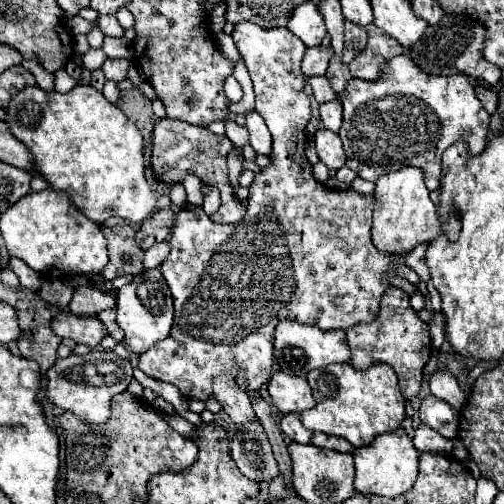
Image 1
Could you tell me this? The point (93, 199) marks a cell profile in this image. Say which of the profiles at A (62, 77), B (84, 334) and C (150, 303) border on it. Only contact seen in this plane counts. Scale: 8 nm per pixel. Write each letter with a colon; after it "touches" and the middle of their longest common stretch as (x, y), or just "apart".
A: touches (67, 91)
B: apart
C: apart

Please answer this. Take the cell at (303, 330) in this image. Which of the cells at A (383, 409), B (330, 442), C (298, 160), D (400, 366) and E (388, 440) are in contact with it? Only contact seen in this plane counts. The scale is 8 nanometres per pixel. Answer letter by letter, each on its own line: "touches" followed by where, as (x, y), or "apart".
A: touches (326, 366)
B: apart
C: touches (299, 322)
D: touches (348, 346)
E: apart

